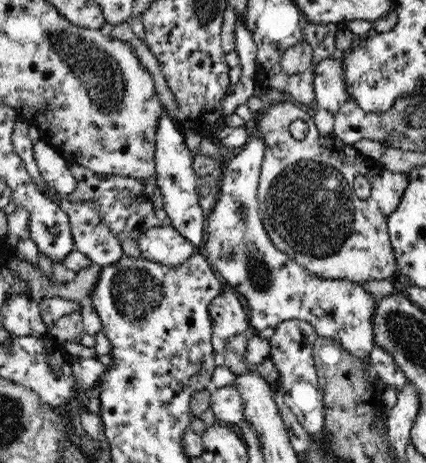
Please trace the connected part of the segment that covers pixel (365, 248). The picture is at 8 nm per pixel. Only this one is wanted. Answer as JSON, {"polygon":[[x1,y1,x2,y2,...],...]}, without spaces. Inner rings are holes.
{"polygon":[[292,101,271,102,266,113,258,117,251,127,252,135,259,137,265,145,258,199,264,228,278,250,322,278,350,279,358,283,369,279,390,279,396,264,387,219,400,203,406,187,406,174,390,171,382,162,362,155,353,144,343,142,334,133,328,137,320,135,313,117,305,113,305,107],[298,120,308,126,304,139,296,139,290,132,292,123],[356,175,363,175,371,185,370,196,364,200,354,194,353,179]]}

